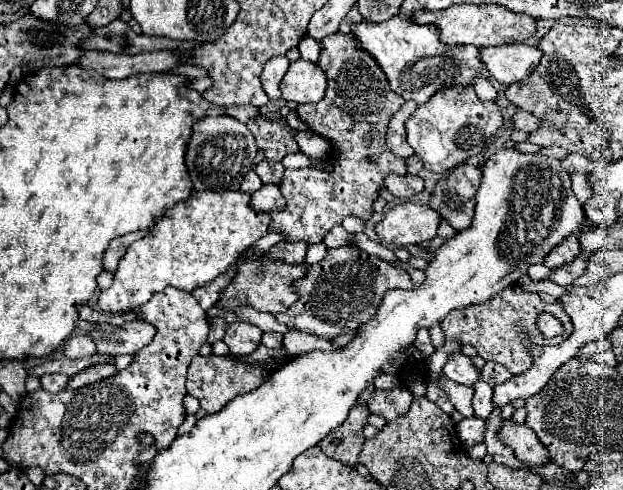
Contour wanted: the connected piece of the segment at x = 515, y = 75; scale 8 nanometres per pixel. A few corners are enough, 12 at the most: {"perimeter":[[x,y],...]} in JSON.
{"perimeter":[[522,43],[480,49],[498,83],[536,69],[542,51]]}

